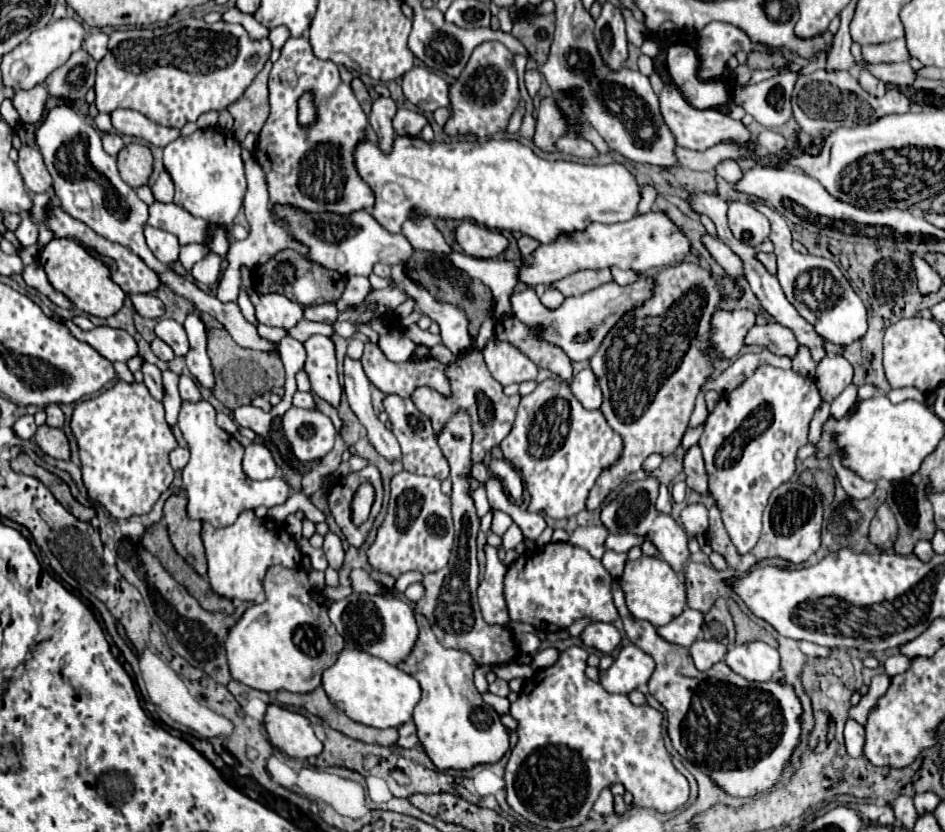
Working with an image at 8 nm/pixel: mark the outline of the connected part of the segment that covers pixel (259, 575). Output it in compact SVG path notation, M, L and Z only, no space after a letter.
M242 511L236 523L216 529L210 523L202 525L202 541L208 559L208 579L212 589L228 599L242 599L250 603L262 603L262 579L270 565L284 565L290 569L300 567L302 555L296 541L286 533L284 525L270 519L258 519L254 511Z

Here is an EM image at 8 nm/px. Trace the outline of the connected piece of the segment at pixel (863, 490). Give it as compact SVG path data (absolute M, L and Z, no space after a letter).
M836 453L836 455L830 459L830 463L832 463L832 467L834 467L836 475L838 475L838 481L840 481L840 485L844 487L844 491L846 491L850 497L854 497L854 499L866 499L866 497L870 497L870 495L876 491L876 483L868 483L868 481L860 479L854 471L846 469L846 467L840 463L842 457L844 457L844 455Z

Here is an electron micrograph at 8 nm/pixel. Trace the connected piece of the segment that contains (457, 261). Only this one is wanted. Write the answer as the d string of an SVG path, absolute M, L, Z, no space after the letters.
M452 251L448 255L454 267L464 271L466 275L480 279L494 293L494 317L500 321L512 315L510 295L514 285L518 283L518 263L504 259L476 259L464 253Z

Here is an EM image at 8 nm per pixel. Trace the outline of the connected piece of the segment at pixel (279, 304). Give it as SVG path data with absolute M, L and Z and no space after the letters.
M250 293L250 301L256 311L258 323L272 325L272 327L282 327L290 329L294 327L304 315L302 315L302 305L290 301L284 295L260 295L260 293Z

